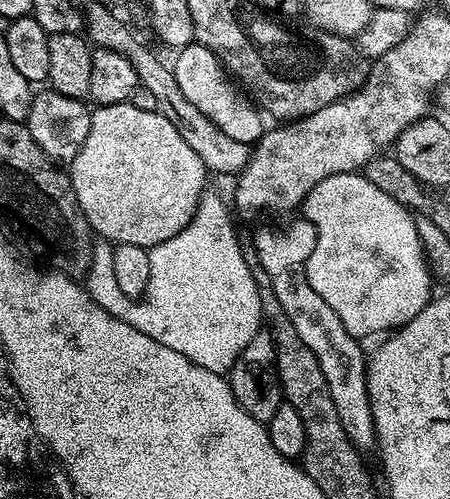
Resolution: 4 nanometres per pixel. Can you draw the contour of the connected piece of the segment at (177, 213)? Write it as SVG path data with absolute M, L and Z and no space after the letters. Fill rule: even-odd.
M132 101L97 107L93 111L87 141L83 141L79 153L68 164L67 174L90 228L113 245L122 243L148 249L175 237L175 233L193 220L197 205L207 191L207 169L191 145L179 137L179 128L160 110L135 109Z

